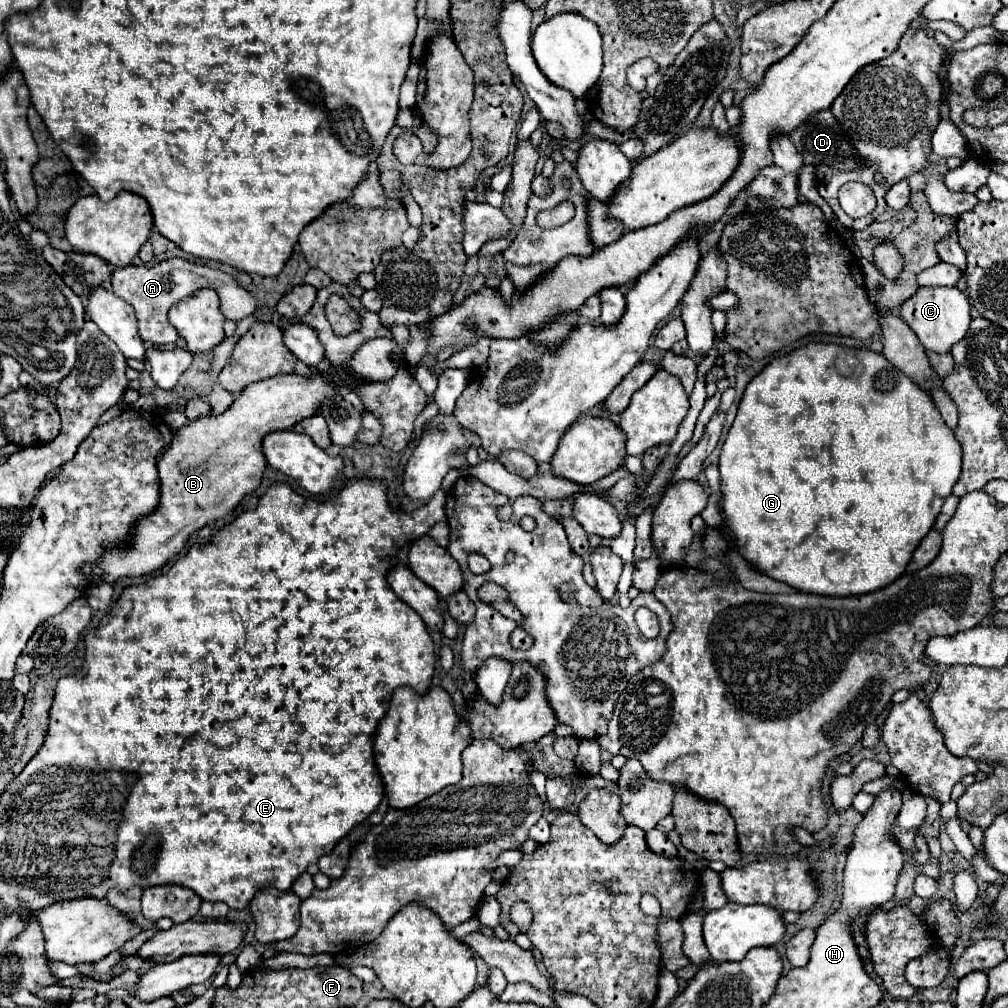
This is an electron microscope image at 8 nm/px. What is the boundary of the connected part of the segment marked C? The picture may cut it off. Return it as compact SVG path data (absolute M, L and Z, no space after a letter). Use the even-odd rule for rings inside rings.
M921 287L901 305L901 319L913 329L927 351L947 353L951 345L965 337L971 323L971 305L965 293L951 287Z

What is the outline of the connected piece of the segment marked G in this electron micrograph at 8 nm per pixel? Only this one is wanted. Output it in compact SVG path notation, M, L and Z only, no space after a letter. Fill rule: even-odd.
M809 343L803 349L797 349L793 355L783 357L767 365L745 389L743 399L739 403L737 417L727 433L721 457L719 457L719 473L721 473L721 493L723 493L723 515L725 515L725 527L735 537L737 549L743 555L745 561L749 561L757 571L763 575L787 583L789 587L813 593L813 595L825 595L825 597L849 597L849 595L863 595L871 593L875 589L883 589L895 579L899 579L905 573L907 563L913 557L913 551L921 543L921 539L931 531L943 499L951 495L953 485L957 483L961 475L961 445L955 439L953 431L945 425L939 411L935 409L931 397L913 385L909 377L899 373L889 365L889 361L871 351L863 349L849 349L845 351L839 345L825 345L825 343ZM839 351L845 353L845 371L841 375L835 369L835 361L839 357Z

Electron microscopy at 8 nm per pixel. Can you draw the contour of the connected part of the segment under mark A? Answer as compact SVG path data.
M179 257L165 259L157 265L129 265L123 269L115 269L111 277L111 287L117 297L133 305L139 321L139 335L143 341L151 341L153 345L173 345L177 341L177 331L167 323L167 311L173 303L189 297L193 291L203 287L223 291L223 315L231 321L245 319L259 311L259 301L251 293L247 293L231 275L227 277L223 271L201 267Z

